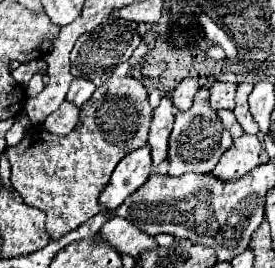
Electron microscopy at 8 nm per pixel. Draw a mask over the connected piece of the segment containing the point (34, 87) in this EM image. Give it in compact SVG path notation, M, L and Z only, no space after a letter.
M35 71L35 75L31 77L31 81L29 81L29 85L27 85L27 95L29 97L35 97L35 95L39 95L41 93L41 79L43 79L43 75L45 75L45 71Z

